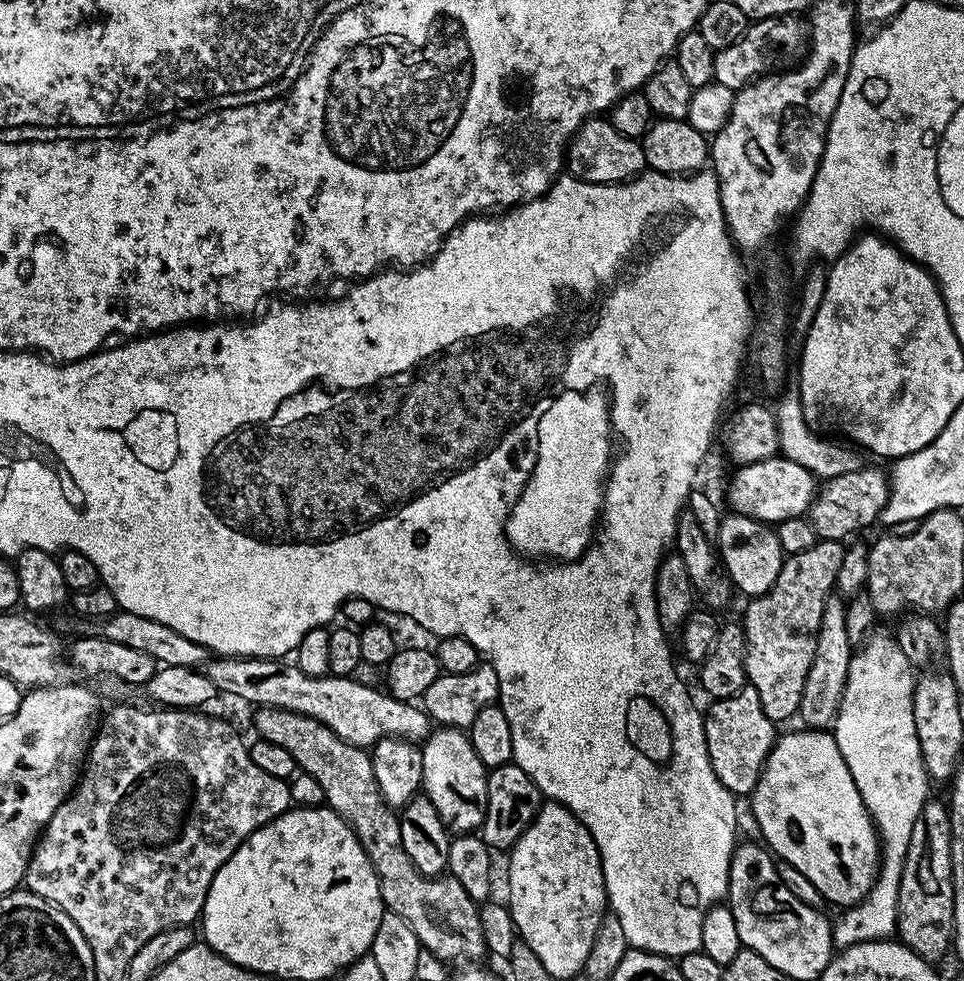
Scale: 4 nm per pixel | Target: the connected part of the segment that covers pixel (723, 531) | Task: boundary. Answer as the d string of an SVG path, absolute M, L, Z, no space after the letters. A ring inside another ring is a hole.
M728 514L721 519L718 533L718 553L733 585L745 592L745 597L751 598L766 594L770 586L778 578L778 570L782 570L786 553L780 549L780 543L775 531L769 525L752 520L749 516Z

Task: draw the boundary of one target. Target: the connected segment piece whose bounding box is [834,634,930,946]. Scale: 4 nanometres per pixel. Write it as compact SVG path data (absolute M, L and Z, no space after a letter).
M891 635L869 636L860 651L853 655L850 662L842 702L834 721L834 735L838 742L838 750L842 750L842 758L850 770L850 778L854 778L854 786L858 786L858 794L862 794L862 802L872 816L872 822L876 825L876 835L880 838L880 871L876 873L876 885L867 894L869 901L880 900L880 920L870 909L864 908L865 906L849 907L845 911L848 913L841 918L840 928L838 924L838 931L834 936L835 943L840 946L861 944L879 936L888 938L893 935L898 910L898 888L902 868L908 862L910 833L914 831L914 822L918 822L922 806L930 799L930 777L924 765L922 750L918 746L918 734L914 730L913 666Z

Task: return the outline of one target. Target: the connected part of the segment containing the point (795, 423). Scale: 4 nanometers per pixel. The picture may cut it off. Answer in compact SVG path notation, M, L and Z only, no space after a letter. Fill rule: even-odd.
M789 379L786 383L786 390L781 394L778 404L774 406L774 413L779 433L779 451L792 462L804 466L813 476L821 481L832 480L840 474L856 473L858 470L867 467L868 460L863 451L846 445L840 446L834 442L822 440L817 433L805 421L805 412L802 410L800 383L797 379Z

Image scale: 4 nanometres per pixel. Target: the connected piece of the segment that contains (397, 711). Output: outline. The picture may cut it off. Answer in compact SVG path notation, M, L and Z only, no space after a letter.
M222 655L205 660L202 671L206 678L210 678L210 682L214 682L217 693L224 695L225 692L256 708L281 708L309 716L334 730L338 738L358 748L367 749L387 736L420 742L430 731L430 717L423 707L394 698L380 688L362 686L354 682L351 676L311 676L302 674L294 662L285 662L280 658Z

